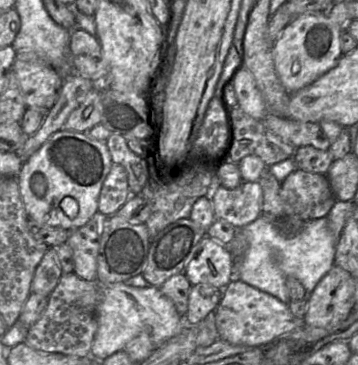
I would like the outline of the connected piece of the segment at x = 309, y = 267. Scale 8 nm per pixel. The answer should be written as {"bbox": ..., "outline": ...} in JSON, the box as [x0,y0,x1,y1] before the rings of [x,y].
{"bbox":[235,216,337,304],"outline":[[[264,216],[244,226],[240,231],[247,240],[243,258],[235,264],[235,276],[263,292],[273,295],[285,304],[291,299],[286,286],[289,277],[298,279],[304,286],[304,299],[308,301],[311,293],[321,279],[333,267],[337,239],[329,226],[327,216],[305,221],[303,228],[293,236],[282,235]]]}

